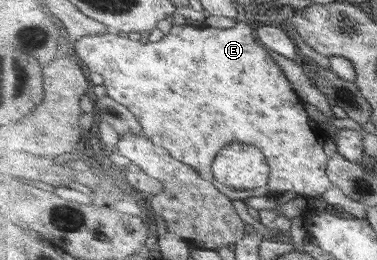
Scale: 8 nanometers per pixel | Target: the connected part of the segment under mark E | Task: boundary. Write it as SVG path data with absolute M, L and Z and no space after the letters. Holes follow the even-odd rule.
M239 19L235 26L231 28L221 29L207 27L205 25L190 26L186 24L173 25L167 35L163 36L159 41L140 43L139 40L131 40L126 35L118 33L112 30L107 35L87 35L87 37L81 37L79 41L76 41L74 45L71 46L71 52L74 53L75 57L79 59L81 65L86 69L87 73L95 72L100 74L104 80L104 85L106 86L106 95L115 99L115 101L127 106L141 122L143 126L143 135L154 140L154 144L159 147L167 149L168 152L177 160L190 165L195 168L200 173L201 177L206 178L207 181L215 184L217 188L221 189L221 192L227 194L227 197L231 199L239 199L245 201L249 197L255 197L256 195L274 197L275 191L277 193L283 193L285 197L288 196L303 196L304 198L319 197L329 191L329 187L332 185L332 181L328 176L328 165L329 165L329 155L325 153L325 141L326 133L319 126L319 122L315 119L309 117L309 113L305 111L305 105L302 99L297 95L297 92L293 89L293 82L287 79L287 75L281 71L281 67L275 63L275 61L269 55L269 51L257 44L257 41L253 39L255 36L255 31L249 26L249 22ZM233 141L243 141L243 143L251 143L251 145L257 145L259 149L263 149L263 153L266 155L271 173L269 173L269 180L266 186L266 190L256 191L256 190L245 190L239 191L227 185L221 183L214 176L212 165L215 163L215 157L217 153L223 149L223 145L227 143L233 143Z

